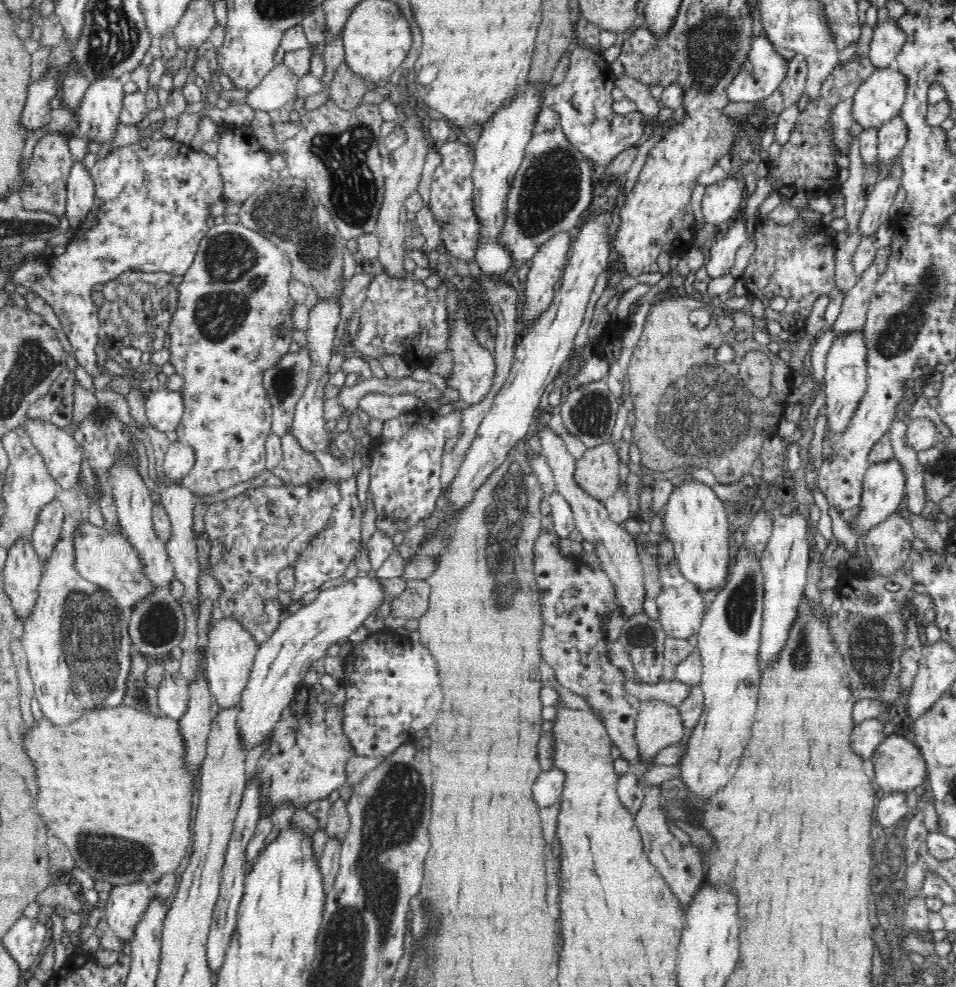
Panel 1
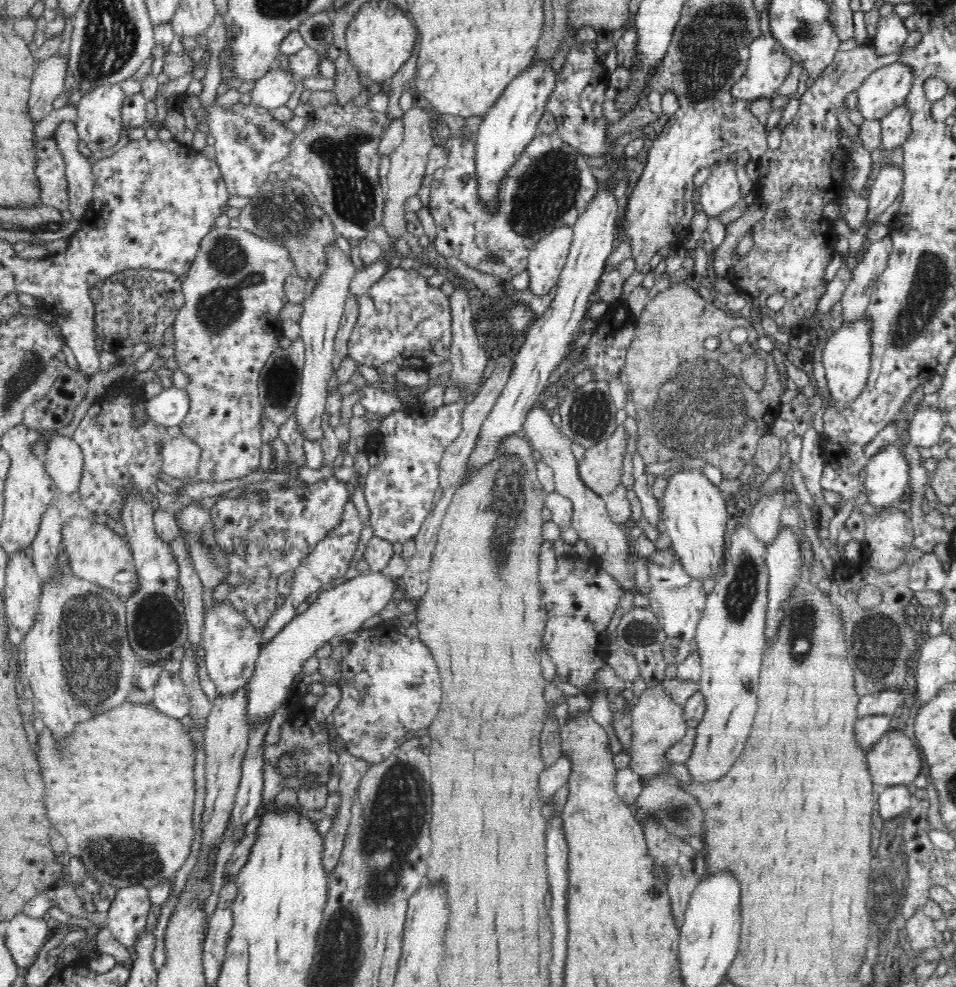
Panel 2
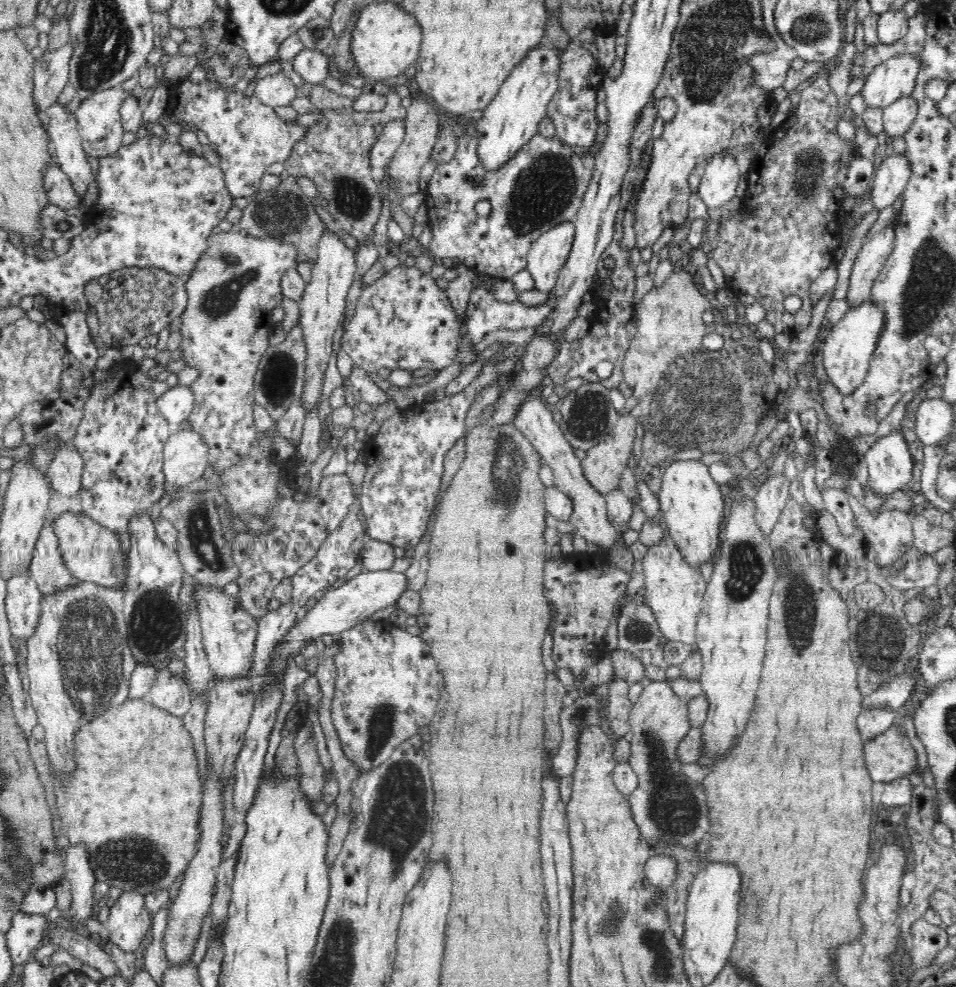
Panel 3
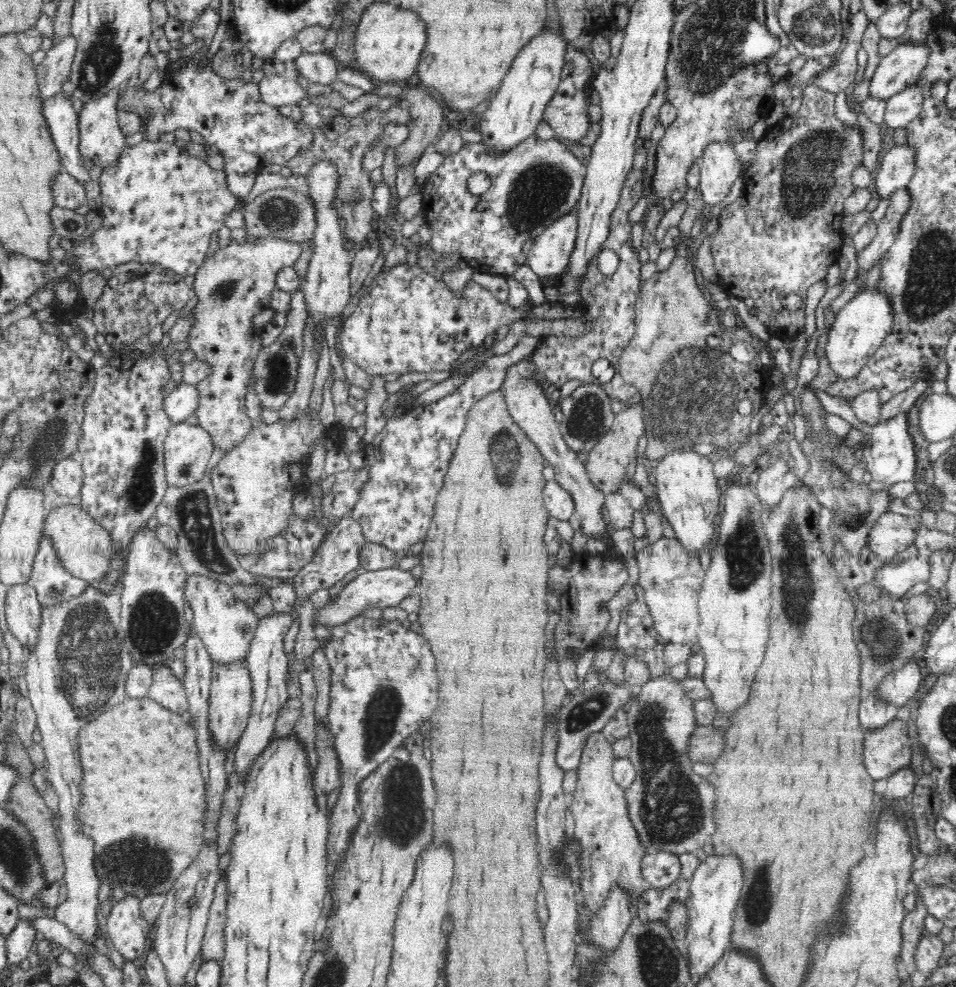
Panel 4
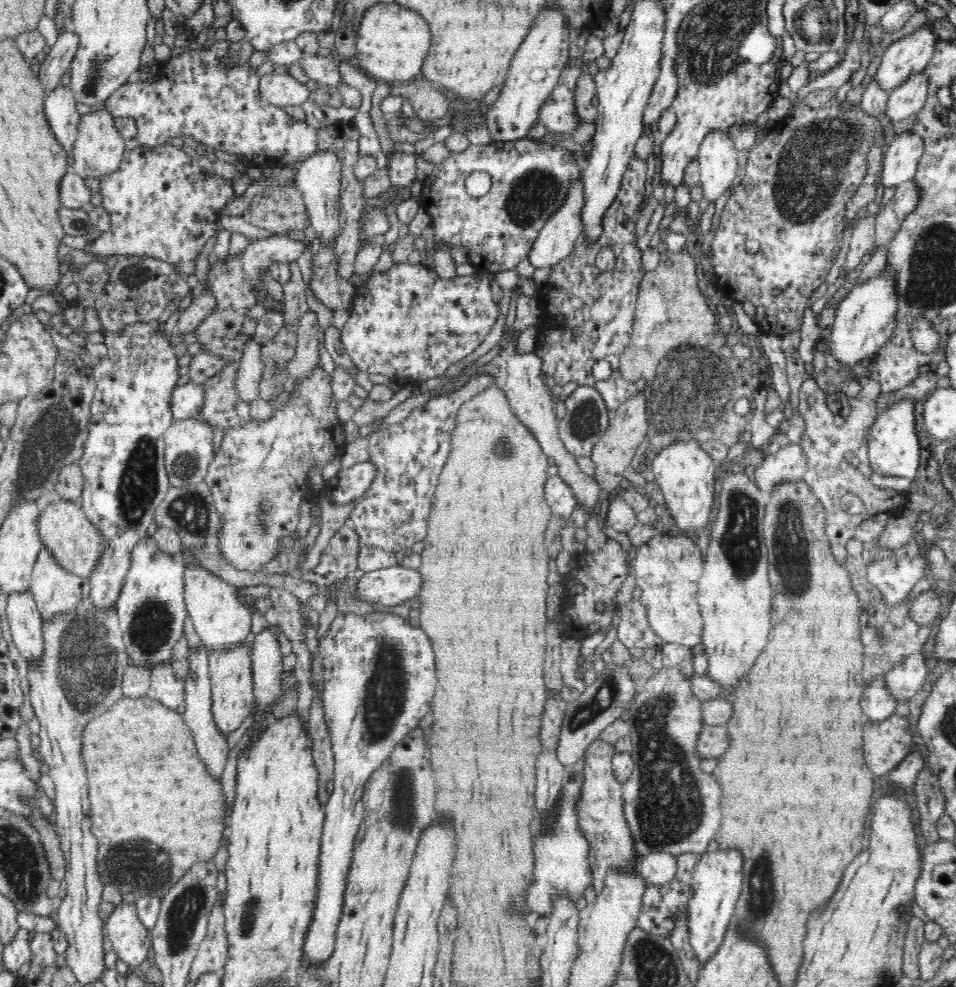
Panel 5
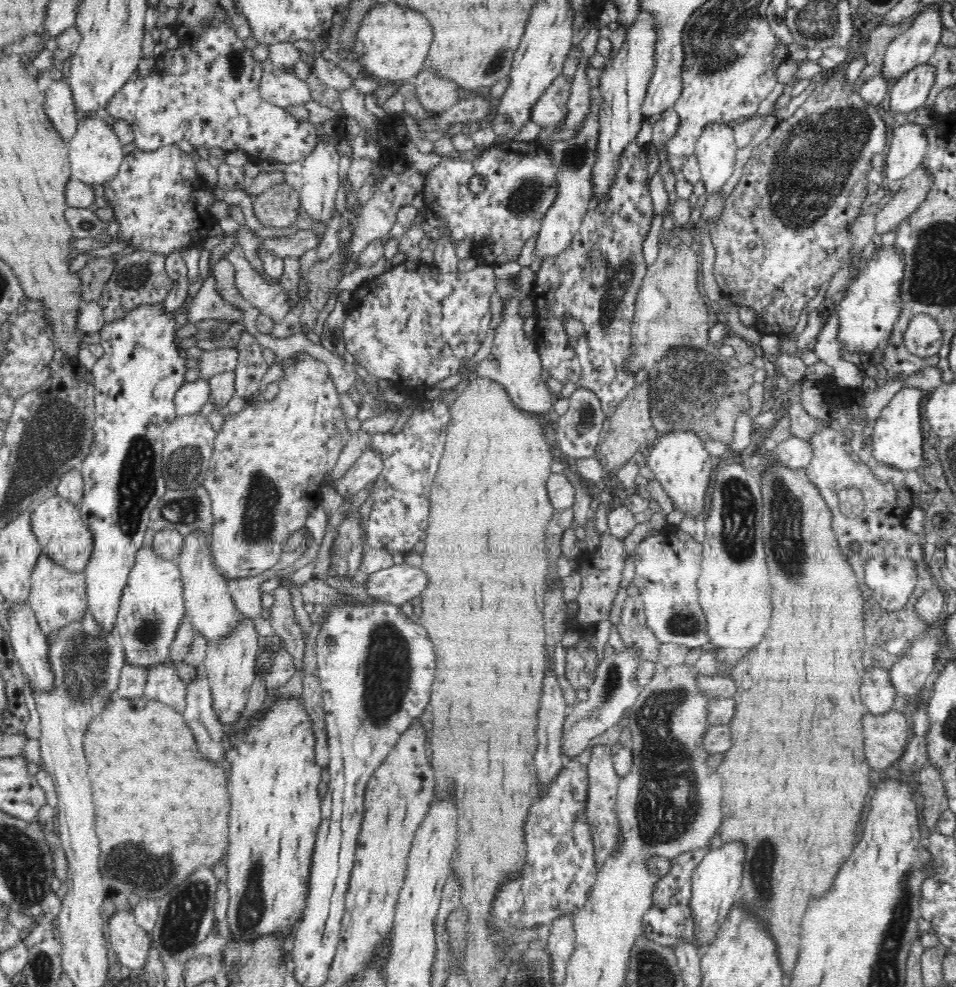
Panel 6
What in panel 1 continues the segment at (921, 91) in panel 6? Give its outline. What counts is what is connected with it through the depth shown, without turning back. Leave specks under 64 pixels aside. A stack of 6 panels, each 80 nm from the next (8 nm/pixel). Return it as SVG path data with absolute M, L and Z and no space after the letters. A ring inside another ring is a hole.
M900 114L891 118L878 128L877 162L889 168L898 158L903 146L907 143L908 127L900 118Z

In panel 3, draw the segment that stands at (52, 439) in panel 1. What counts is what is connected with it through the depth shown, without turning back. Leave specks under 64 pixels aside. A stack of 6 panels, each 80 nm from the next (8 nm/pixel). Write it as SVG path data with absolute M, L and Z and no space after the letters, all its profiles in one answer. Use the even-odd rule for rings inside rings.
M73 442L60 443L56 448L56 457L52 457L52 462L47 468L52 488L60 494L76 494L81 490L83 458Z

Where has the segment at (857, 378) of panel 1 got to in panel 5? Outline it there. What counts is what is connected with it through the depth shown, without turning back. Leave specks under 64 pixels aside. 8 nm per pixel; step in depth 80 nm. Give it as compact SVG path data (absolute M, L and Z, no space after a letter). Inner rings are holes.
M884 267L875 278L870 278L861 285L854 284L844 291L835 310L830 334L830 353L844 368L852 368L864 358L873 359L880 347L892 336L897 312L896 283L890 269Z

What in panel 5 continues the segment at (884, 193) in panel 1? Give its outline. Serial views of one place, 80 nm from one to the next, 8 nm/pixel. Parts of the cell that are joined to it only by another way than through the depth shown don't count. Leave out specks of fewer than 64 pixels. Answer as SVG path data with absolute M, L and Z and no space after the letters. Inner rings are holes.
M910 129L895 135L884 153L880 184L896 188L905 180L914 179L923 152L924 139L918 133Z

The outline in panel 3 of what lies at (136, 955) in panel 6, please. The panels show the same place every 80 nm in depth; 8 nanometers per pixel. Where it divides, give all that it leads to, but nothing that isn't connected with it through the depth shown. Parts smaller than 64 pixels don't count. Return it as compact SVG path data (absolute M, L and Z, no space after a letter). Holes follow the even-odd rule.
M141 890L124 891L116 904L110 908L105 925L110 942L128 953L138 950L151 927L152 916L146 911L146 902Z

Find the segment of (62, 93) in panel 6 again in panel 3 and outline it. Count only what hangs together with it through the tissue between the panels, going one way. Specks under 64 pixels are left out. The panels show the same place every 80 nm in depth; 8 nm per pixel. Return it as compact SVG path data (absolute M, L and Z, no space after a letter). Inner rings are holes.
M54 101L43 115L54 161L68 175L76 197L83 201L88 184L92 180L92 168L85 155L75 115L66 106Z

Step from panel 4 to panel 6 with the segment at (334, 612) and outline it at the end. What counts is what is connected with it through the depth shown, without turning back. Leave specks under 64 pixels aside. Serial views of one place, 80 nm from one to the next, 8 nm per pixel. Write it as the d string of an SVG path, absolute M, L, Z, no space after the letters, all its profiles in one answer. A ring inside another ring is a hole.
M406 563L372 572L368 576L366 592L390 606L400 606L419 596L428 584L428 577L422 568Z

